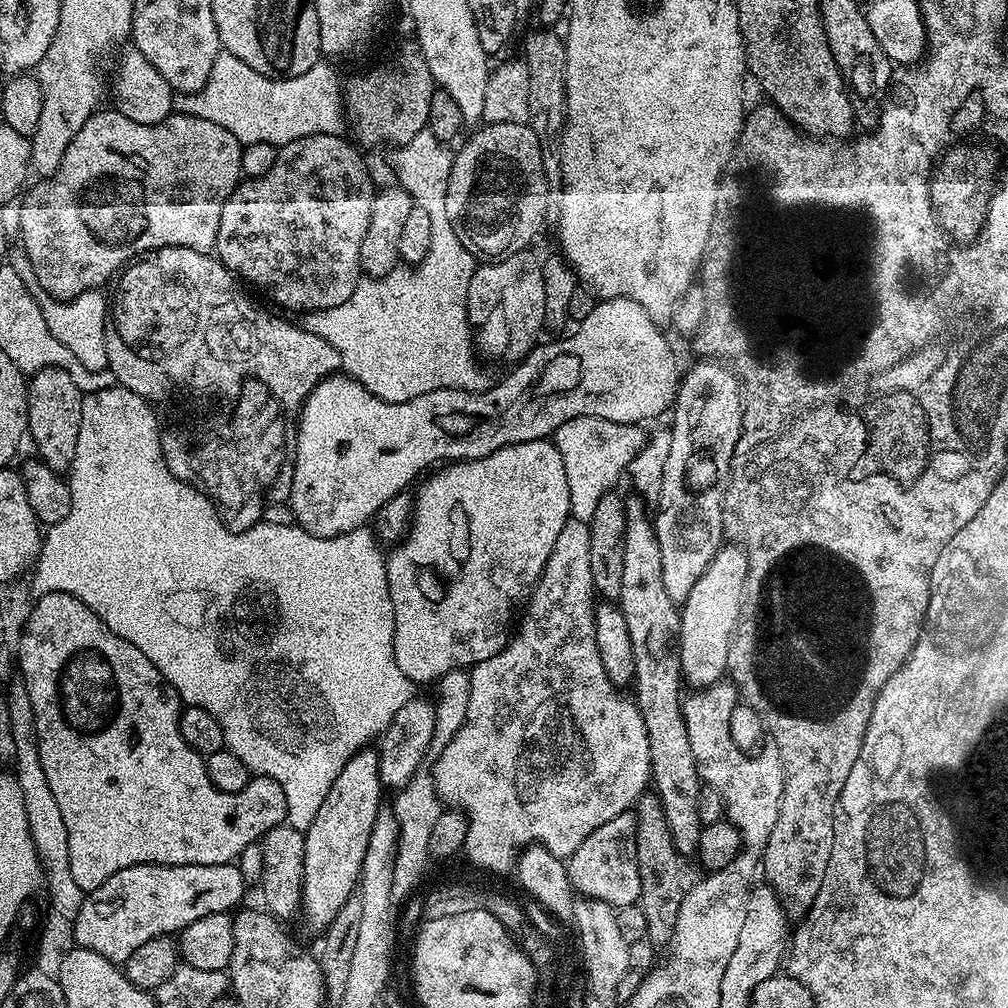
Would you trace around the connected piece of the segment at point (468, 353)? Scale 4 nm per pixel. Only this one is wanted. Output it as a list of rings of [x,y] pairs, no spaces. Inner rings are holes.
[[[425,130],[414,134],[414,138],[410,138],[410,142],[393,147],[389,151],[392,153],[388,156],[388,164],[396,171],[395,183],[402,190],[406,190],[406,194],[410,194],[415,207],[426,210],[426,214],[430,214],[432,241],[430,242],[430,250],[426,254],[426,258],[422,258],[422,262],[415,266],[397,266],[390,274],[379,278],[361,279],[360,283],[356,285],[354,294],[350,294],[350,298],[346,298],[346,302],[342,302],[342,306],[330,306],[330,310],[309,312],[302,320],[303,328],[318,334],[318,338],[326,338],[326,342],[330,342],[330,346],[334,346],[334,350],[338,350],[340,367],[347,375],[360,383],[366,390],[370,390],[370,394],[374,394],[386,402],[394,402],[395,404],[406,402],[410,398],[418,398],[422,394],[430,394],[430,390],[438,390],[439,388],[457,388],[467,392],[483,392],[490,384],[487,370],[479,364],[481,361],[478,359],[478,352],[474,347],[474,333],[472,324],[468,320],[468,307],[466,306],[466,294],[470,290],[470,278],[474,278],[478,267],[478,260],[477,257],[472,255],[470,250],[466,250],[466,246],[462,246],[462,241],[458,239],[458,234],[454,234],[454,226],[450,226],[450,217],[446,214],[446,186],[450,182],[450,166],[452,165],[453,158],[453,153],[450,151],[450,148],[448,152],[448,148],[449,145],[445,141],[434,138],[432,132]]]

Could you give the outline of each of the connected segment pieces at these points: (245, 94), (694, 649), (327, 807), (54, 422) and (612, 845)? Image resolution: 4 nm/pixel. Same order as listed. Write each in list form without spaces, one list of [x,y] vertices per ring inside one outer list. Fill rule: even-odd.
[[[221,51],[218,58],[214,58],[214,70],[210,70],[210,78],[206,78],[206,86],[202,86],[200,92],[191,94],[180,94],[175,97],[174,104],[177,109],[185,116],[197,116],[198,118],[206,118],[206,122],[214,122],[218,126],[222,126],[226,130],[230,130],[230,134],[234,134],[234,138],[238,138],[241,145],[253,144],[254,142],[266,142],[283,146],[294,142],[298,138],[306,138],[314,134],[330,134],[331,136],[339,136],[346,128],[346,109],[344,106],[344,97],[342,95],[342,80],[336,77],[336,72],[330,65],[324,64],[328,62],[317,62],[314,66],[310,66],[310,70],[306,70],[306,74],[298,74],[297,76],[263,76],[258,74],[258,70],[254,70],[250,66],[246,66],[246,62],[242,62],[242,58],[234,58],[234,54]]]
[[[721,546],[706,566],[702,578],[684,600],[680,613],[680,670],[693,689],[708,688],[725,679],[730,665],[730,642],[744,606],[744,589],[748,582],[748,556],[739,546]]]
[[[369,746],[362,749],[358,754],[354,754],[354,758],[350,758],[350,762],[346,762],[346,766],[342,766],[342,774],[338,774],[338,778],[334,778],[334,786],[330,786],[330,794],[326,794],[322,807],[318,809],[318,814],[314,817],[314,822],[310,822],[307,832],[304,833],[305,866],[301,884],[302,917],[304,916],[305,922],[316,931],[316,934],[323,933],[328,923],[334,918],[334,914],[338,914],[338,910],[342,910],[342,906],[346,906],[348,899],[357,891],[360,882],[360,871],[362,870],[362,858],[366,858],[366,846],[370,842],[370,830],[374,826],[374,818],[379,814],[382,807],[382,801],[380,801],[380,780],[382,784],[379,751],[375,747]]]
[[[43,368],[31,373],[28,385],[28,431],[36,439],[35,455],[50,470],[67,473],[74,462],[74,446],[82,430],[82,402],[85,393],[74,386],[70,374],[61,368]]]
[[[627,811],[610,818],[610,822],[602,822],[602,826],[595,828],[590,834],[590,838],[586,838],[586,842],[582,842],[582,846],[578,846],[578,850],[574,850],[574,854],[567,857],[566,863],[573,889],[581,897],[589,900],[601,900],[614,909],[625,908],[637,903],[640,898],[640,875],[636,861],[635,815],[631,811]]]

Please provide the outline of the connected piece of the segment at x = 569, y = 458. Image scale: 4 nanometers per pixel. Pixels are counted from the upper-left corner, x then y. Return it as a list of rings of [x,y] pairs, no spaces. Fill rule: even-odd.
[[[583,416],[582,418],[570,418],[570,422],[562,422],[558,430],[554,433],[554,443],[558,454],[562,454],[562,466],[566,469],[566,487],[570,490],[570,510],[571,519],[587,521],[594,518],[594,509],[598,507],[598,501],[613,491],[622,477],[627,473],[630,462],[634,461],[634,456],[642,450],[646,439],[646,432],[638,424],[619,424],[610,422],[602,418],[593,416]]]

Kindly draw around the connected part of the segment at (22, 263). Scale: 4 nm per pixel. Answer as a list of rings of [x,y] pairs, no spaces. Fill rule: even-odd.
[[[22,250],[11,253],[10,266],[18,278],[22,278],[22,286],[38,302],[38,310],[42,310],[42,319],[46,326],[50,326],[50,334],[62,342],[86,366],[86,370],[103,372],[108,367],[106,358],[106,329],[108,326],[108,314],[110,311],[110,300],[103,291],[93,290],[78,294],[72,300],[59,300],[50,295],[46,290],[42,290],[42,282],[38,282],[38,274],[34,274],[34,266],[30,266],[30,258]]]

